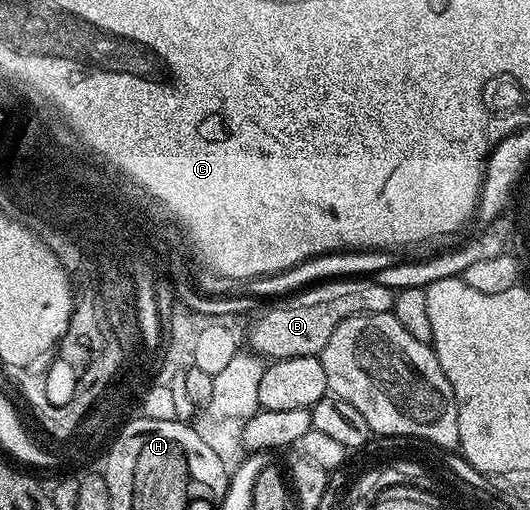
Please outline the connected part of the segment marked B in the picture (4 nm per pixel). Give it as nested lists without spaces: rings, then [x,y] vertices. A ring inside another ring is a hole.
[[[339,278],[315,283],[313,286],[278,302],[283,302],[283,304],[268,309],[255,322],[254,329],[250,332],[251,346],[249,347],[258,356],[269,358],[271,361],[287,360],[297,356],[318,356],[324,350],[328,338],[332,338],[332,330],[336,330],[336,326],[340,326],[340,322],[344,322],[344,318],[361,316],[364,312],[371,312],[372,314],[393,312],[395,295],[395,289],[384,286],[380,282],[373,280],[373,278]]]

